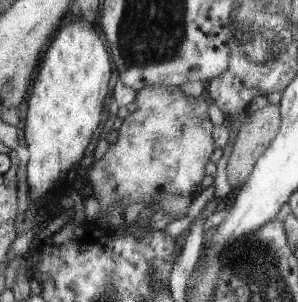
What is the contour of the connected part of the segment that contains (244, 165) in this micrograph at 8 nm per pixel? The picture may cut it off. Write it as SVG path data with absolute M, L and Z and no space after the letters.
M268 104L246 119L227 162L228 182L233 189L247 184L255 163L274 142L281 124L282 113L277 104Z

